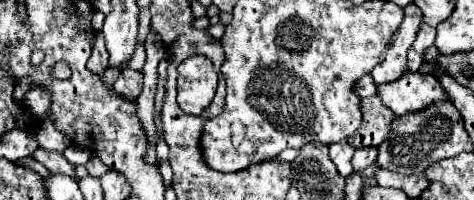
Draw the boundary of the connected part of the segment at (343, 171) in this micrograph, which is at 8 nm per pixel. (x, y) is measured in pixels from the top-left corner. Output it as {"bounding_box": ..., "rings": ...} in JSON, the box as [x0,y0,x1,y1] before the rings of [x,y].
{"bounding_box":[329,138,355,178],"rings":[[[351,138],[329,146],[329,156],[331,156],[333,164],[337,166],[337,170],[339,170],[339,174],[341,174],[343,178],[347,178],[347,176],[353,172],[353,166],[351,166],[351,156],[353,156],[353,152],[355,152],[355,148],[353,148]]]}

